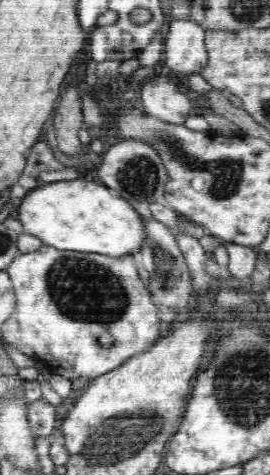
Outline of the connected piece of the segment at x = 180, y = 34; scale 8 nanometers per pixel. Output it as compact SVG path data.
M190 17L186 20L174 18L165 26L163 51L166 59L161 65L177 75L201 73L208 62L205 33L206 29Z

